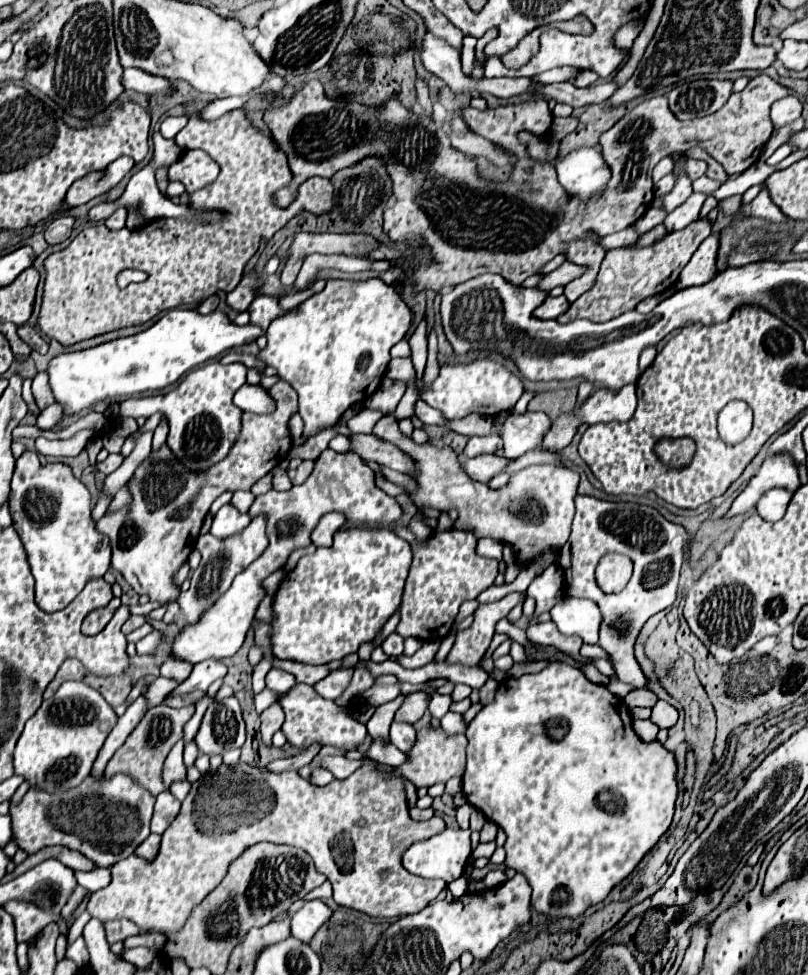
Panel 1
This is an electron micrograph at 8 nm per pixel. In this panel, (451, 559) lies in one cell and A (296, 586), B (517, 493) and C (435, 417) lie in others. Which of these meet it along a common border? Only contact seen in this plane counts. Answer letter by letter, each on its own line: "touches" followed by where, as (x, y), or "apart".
A: touches (411, 561)
B: touches (465, 531)
C: apart

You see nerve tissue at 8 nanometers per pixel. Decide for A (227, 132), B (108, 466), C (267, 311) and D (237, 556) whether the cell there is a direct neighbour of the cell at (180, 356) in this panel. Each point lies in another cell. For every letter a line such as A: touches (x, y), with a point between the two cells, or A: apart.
A: touches (181, 306)
B: apart
C: touches (257, 326)
D: apart

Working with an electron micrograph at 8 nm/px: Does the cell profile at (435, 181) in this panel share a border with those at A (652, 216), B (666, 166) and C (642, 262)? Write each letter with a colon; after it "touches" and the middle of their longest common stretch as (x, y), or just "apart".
A: touches (641, 215)
B: touches (655, 165)
C: touches (594, 280)

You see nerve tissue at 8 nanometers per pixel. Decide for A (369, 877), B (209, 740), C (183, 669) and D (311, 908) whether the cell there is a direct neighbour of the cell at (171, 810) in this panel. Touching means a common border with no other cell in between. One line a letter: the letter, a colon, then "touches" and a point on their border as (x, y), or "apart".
A: touches (173, 819)
B: apart
C: apart
D: apart

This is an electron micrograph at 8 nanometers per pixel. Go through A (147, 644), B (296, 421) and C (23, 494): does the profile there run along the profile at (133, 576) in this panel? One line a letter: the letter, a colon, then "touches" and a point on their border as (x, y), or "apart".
A: apart
B: touches (288, 426)
C: touches (108, 539)

